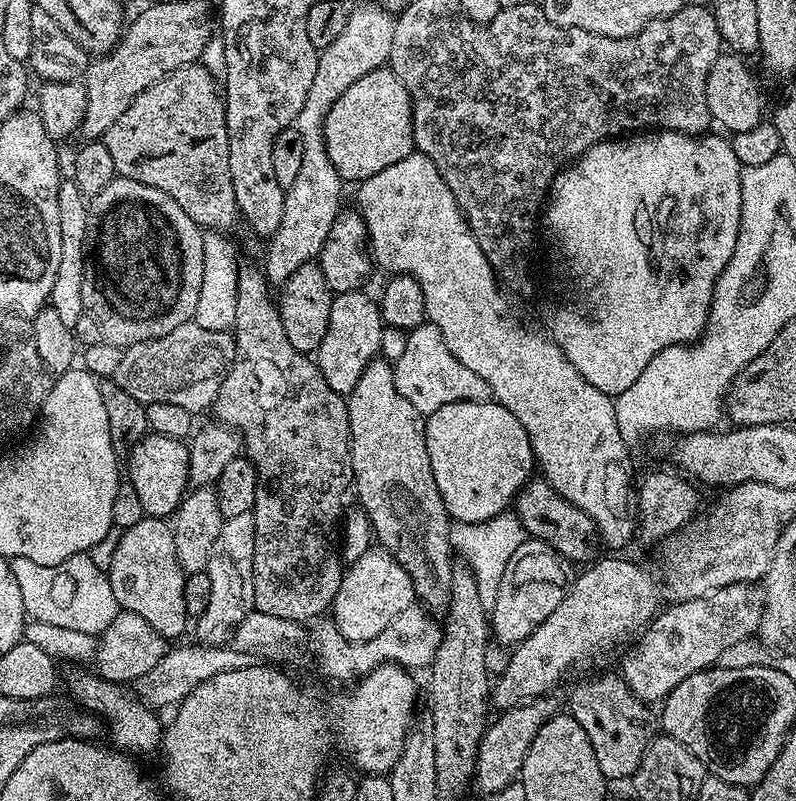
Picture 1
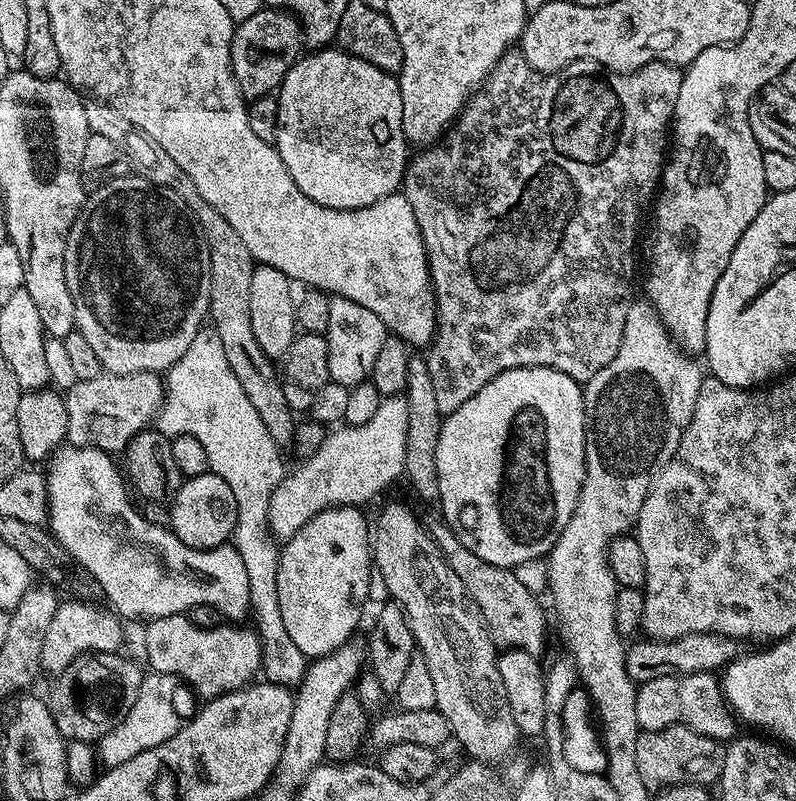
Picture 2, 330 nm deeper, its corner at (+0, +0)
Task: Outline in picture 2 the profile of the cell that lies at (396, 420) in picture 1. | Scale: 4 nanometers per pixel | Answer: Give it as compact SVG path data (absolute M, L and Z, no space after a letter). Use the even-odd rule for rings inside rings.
M388 504L380 512L380 517L374 520L374 535L371 537L372 554L374 557L374 568L378 573L378 580L384 583L384 588L389 592L391 599L398 607L404 611L406 622L410 626L410 634L414 634L414 642L418 649L418 655L424 659L426 666L430 666L430 679L434 681L434 698L436 703L434 707L443 714L446 722L452 728L452 735L455 743L460 743L466 751L469 752L473 761L479 762L485 766L497 766L502 760L508 760L516 752L516 747L522 743L522 737L518 726L514 726L514 717L510 714L510 702L506 699L506 686L502 686L502 677L498 675L498 666L496 658L498 649L492 643L492 636L488 632L484 619L480 617L480 611L476 609L476 605L472 603L472 599L468 597L468 592L462 586L462 582L458 582L458 574L454 574L454 570L450 570L450 566L446 562L446 558L441 554L440 547L434 542L431 531L423 524L414 513L408 508L403 508L400 504Z

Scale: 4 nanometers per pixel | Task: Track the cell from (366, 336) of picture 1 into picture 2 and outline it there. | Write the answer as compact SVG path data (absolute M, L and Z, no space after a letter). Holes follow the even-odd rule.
M332 296L330 299L330 326L327 330L328 356L332 359L332 375L330 380L351 389L365 383L374 370L374 361L380 351L382 342L389 335L388 328L374 314L374 310L366 310L366 306L358 306L358 302L350 302L345 296Z

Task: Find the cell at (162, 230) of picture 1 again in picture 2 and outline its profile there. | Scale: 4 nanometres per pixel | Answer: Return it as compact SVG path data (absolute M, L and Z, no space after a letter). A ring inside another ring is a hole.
M129 174L93 187L87 193L78 218L66 238L66 286L70 286L70 298L74 298L76 331L82 334L82 338L86 338L86 342L90 342L90 347L94 349L94 354L98 354L98 362L105 373L113 372L119 376L139 372L164 374L174 366L174 362L178 362L178 358L182 358L182 354L186 354L186 346L194 342L194 334L200 332L208 316L210 266L201 233L190 223L185 209L167 191L157 188L139 174Z

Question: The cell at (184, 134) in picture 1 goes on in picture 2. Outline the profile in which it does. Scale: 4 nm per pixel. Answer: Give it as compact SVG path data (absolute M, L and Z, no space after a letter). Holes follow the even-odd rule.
M261 6L254 14L250 14L250 18L239 21L232 29L232 73L240 91L244 93L245 101L273 95L286 78L288 67L300 59L302 55L300 44L304 43L304 29L300 27L299 20L293 12L287 12L284 8Z

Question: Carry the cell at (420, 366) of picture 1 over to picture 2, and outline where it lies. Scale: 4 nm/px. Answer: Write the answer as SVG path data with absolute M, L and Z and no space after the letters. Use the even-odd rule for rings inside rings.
M403 395L385 396L381 399L378 410L375 411L370 421L361 425L336 426L325 435L322 446L314 450L312 456L307 457L296 469L289 471L283 482L274 490L270 498L268 511L268 531L277 541L283 542L290 539L296 531L314 514L327 508L346 508L349 506L365 506L383 488L388 488L397 479L404 475L406 462L406 418L408 417L408 404Z

